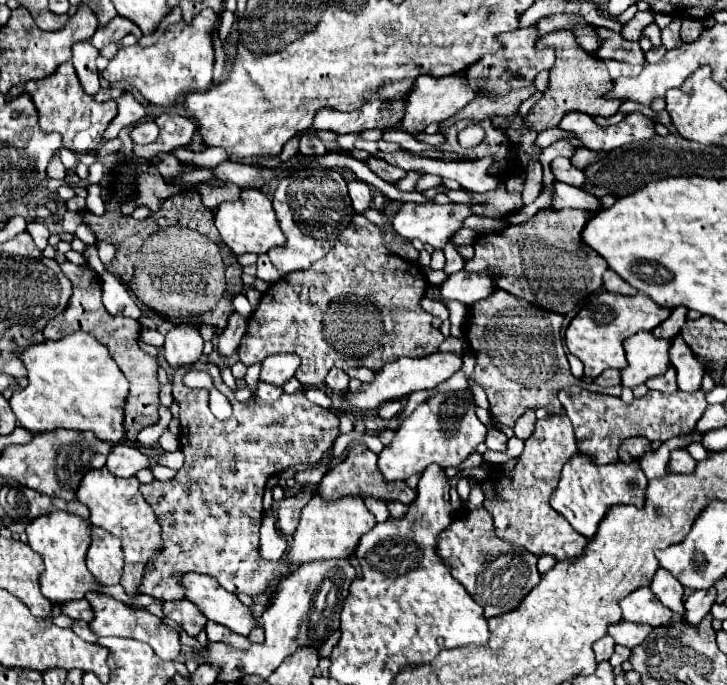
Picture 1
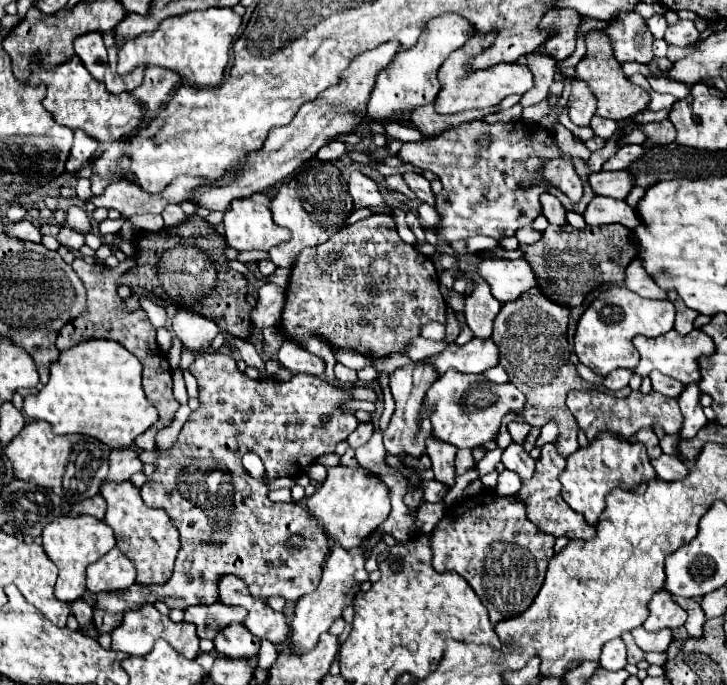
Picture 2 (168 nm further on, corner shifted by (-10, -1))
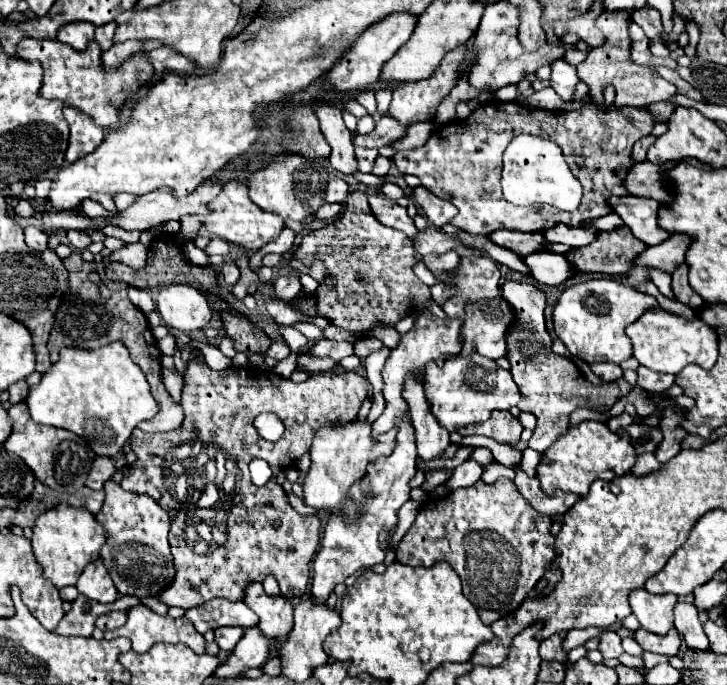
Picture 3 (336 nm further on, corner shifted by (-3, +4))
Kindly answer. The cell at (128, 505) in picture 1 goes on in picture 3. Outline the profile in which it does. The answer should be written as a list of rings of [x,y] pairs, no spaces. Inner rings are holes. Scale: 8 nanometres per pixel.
[[[112,480],[104,482],[104,492],[106,500],[102,510],[96,514],[96,520],[108,532],[108,546],[102,548],[102,558],[116,582],[118,592],[134,594],[138,598],[158,594],[174,574],[168,544],[172,512],[164,510],[154,498],[146,494],[132,494],[122,490],[122,486]]]

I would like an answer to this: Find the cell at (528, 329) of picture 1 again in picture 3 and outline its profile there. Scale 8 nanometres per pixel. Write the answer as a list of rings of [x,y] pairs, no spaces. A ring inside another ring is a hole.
[[[506,282],[500,288],[500,294],[514,310],[514,322],[510,324],[506,334],[506,348],[508,348],[506,358],[510,362],[510,372],[514,376],[514,382],[518,384],[522,394],[518,408],[538,418],[538,424],[532,438],[528,440],[528,446],[538,452],[544,452],[566,434],[568,416],[572,410],[592,408],[602,404],[612,406],[620,398],[620,388],[618,382],[612,384],[604,382],[600,386],[588,382],[570,358],[562,358],[552,352],[552,338],[546,330],[546,318],[544,318],[544,308],[546,308],[544,290],[526,282]]]

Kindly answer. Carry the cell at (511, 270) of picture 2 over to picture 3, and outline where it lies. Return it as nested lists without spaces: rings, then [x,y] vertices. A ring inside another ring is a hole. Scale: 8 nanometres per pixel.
[[[540,250],[524,256],[522,262],[530,268],[530,276],[540,284],[558,286],[572,276],[572,270],[568,270],[568,264],[564,262],[562,254]]]

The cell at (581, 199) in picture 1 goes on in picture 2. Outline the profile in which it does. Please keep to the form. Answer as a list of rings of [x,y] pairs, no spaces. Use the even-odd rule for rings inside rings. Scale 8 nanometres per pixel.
[[[603,195],[593,197],[593,201],[587,205],[587,211],[583,217],[589,225],[619,223],[627,229],[635,229],[639,225],[639,215],[635,215],[633,207],[629,207],[625,201],[603,197]]]

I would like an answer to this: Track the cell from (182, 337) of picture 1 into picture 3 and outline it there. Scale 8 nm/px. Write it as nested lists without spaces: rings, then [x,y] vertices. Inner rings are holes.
[[[170,284],[158,292],[158,312],[168,328],[198,332],[210,324],[212,310],[204,294],[188,284]]]

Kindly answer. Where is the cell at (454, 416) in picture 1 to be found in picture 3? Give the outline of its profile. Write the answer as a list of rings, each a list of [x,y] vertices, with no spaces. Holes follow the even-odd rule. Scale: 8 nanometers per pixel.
[[[472,354],[472,358],[448,358],[442,368],[436,364],[428,366],[424,392],[430,402],[430,412],[448,432],[458,432],[468,424],[484,422],[494,410],[510,410],[520,402],[520,390],[512,382],[508,370],[498,368],[494,360],[488,360],[480,354]]]

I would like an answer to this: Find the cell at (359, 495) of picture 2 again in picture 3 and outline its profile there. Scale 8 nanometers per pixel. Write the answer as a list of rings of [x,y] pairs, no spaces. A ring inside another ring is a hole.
[[[366,420],[362,422],[350,422],[350,424],[336,424],[336,426],[324,426],[320,428],[320,434],[316,434],[312,450],[310,450],[310,472],[304,480],[304,502],[306,506],[312,506],[316,510],[326,510],[328,514],[340,514],[346,522],[346,526],[356,524],[362,518],[362,504],[356,500],[350,500],[350,488],[352,484],[360,482],[368,474],[368,464],[372,464],[378,456],[390,454],[396,438],[396,430],[390,430],[380,436],[380,444],[374,446],[370,440],[370,424]]]

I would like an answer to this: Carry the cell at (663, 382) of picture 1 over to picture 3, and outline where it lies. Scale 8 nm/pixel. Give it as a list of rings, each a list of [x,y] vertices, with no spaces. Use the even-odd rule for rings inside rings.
[[[640,366],[638,370],[638,386],[646,392],[656,392],[656,394],[664,394],[668,392],[668,388],[674,384],[674,374],[662,374],[662,372],[654,372],[646,366]]]

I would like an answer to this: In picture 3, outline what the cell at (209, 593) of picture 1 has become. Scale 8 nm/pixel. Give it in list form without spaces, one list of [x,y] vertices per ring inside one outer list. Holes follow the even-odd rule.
[[[252,582],[244,588],[244,602],[258,614],[258,630],[266,638],[284,640],[288,636],[292,630],[292,604],[284,596],[270,598],[260,582]]]

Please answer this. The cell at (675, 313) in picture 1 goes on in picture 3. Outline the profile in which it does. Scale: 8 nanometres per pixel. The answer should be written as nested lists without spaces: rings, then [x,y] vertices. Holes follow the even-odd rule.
[[[678,266],[676,272],[672,274],[672,292],[676,296],[678,302],[694,308],[694,310],[700,310],[704,306],[704,300],[700,296],[696,296],[694,290],[690,290],[690,284],[688,284],[688,266]]]

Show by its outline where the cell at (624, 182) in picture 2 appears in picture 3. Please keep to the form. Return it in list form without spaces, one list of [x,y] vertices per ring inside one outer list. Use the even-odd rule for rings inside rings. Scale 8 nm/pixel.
[[[640,162],[634,168],[628,170],[624,188],[628,194],[636,198],[654,198],[664,200],[664,174],[660,174],[660,168],[652,162]]]

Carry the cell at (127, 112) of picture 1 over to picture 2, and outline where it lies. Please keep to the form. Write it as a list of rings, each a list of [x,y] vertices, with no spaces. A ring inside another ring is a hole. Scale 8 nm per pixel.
[[[147,67],[143,83],[133,89],[133,95],[145,103],[147,117],[153,117],[179,83],[183,81],[179,75],[175,75],[175,71],[163,71],[163,67]]]

